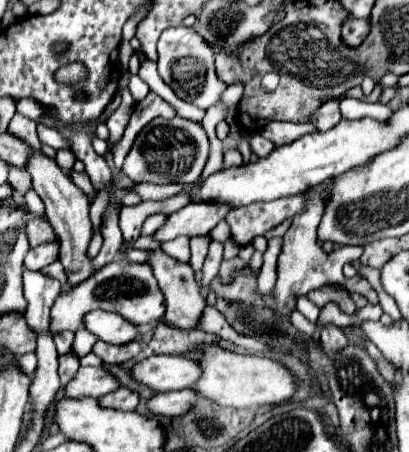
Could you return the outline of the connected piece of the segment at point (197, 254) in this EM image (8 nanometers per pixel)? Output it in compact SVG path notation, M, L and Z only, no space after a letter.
M196 236L196 238L190 238L190 248L192 248L192 256L190 256L190 266L194 272L202 270L202 264L204 264L204 258L206 258L206 252L208 252L208 244L210 244L210 238L208 236Z

